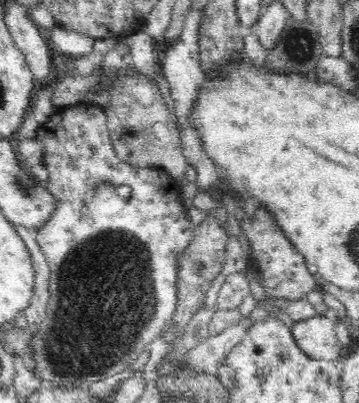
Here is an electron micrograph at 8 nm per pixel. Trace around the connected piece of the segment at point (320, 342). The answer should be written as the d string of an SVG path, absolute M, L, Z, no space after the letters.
M316 314L314 317L310 317L310 319L295 322L291 327L292 335L298 347L300 347L306 355L309 355L315 360L338 361L341 359L339 355L343 346L338 341L338 338L336 338L336 332L334 332L336 324L335 319L329 314L325 316Z

